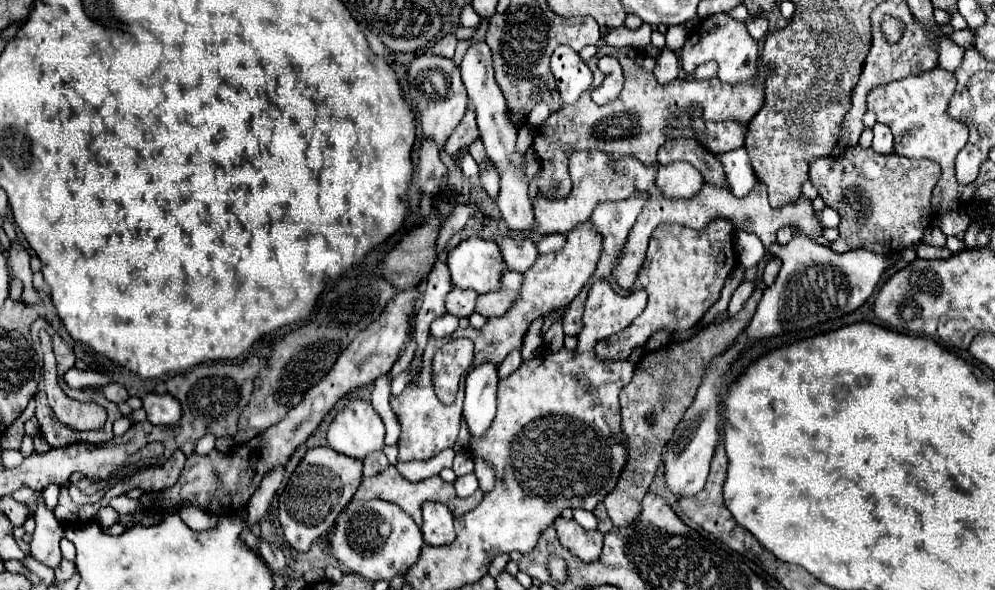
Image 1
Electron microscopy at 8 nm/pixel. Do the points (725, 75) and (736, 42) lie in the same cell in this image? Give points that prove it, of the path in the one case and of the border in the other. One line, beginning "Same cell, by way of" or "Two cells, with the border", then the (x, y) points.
Same cell, by way of (727, 73)

